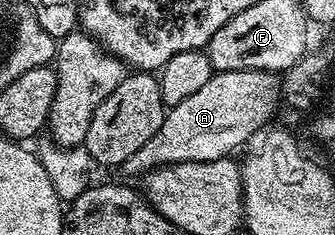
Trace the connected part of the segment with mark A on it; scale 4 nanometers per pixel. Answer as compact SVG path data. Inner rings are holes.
M216 71L211 74L209 81L197 89L197 93L185 97L177 105L173 105L164 114L161 129L133 153L121 165L121 171L127 175L139 175L154 170L155 167L165 167L170 163L184 163L185 161L213 161L226 159L250 135L258 136L268 126L267 122L275 115L275 110L281 107L280 76L273 71Z

